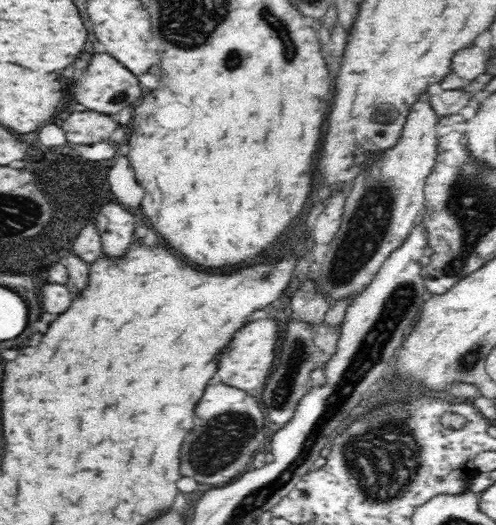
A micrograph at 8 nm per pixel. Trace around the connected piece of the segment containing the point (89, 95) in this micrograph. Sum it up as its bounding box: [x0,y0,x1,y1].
[75,52,143,115]

